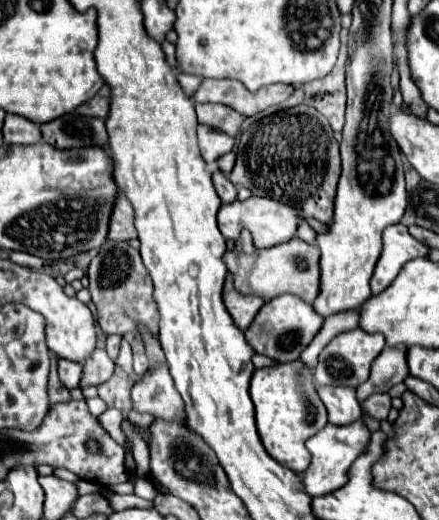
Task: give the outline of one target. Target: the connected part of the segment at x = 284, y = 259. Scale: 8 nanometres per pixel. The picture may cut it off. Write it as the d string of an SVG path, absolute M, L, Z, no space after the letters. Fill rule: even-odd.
M243 230L239 240L235 240L235 248L223 254L223 262L233 276L235 290L241 290L241 294L261 296L263 300L271 300L281 294L293 294L305 302L313 302L319 292L319 248L299 238L273 248L257 250L251 234Z

